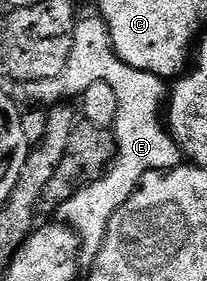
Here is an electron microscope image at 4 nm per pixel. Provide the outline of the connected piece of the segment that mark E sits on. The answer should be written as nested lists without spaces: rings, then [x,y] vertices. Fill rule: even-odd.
[[[100,16],[78,19],[74,28],[74,48],[71,64],[54,86],[42,85],[27,87],[20,92],[25,99],[43,102],[53,106],[62,100],[80,97],[95,83],[109,86],[117,100],[116,118],[113,125],[116,140],[116,154],[110,167],[99,180],[84,183],[59,208],[58,216],[62,223],[72,228],[79,236],[80,261],[84,265],[94,263],[104,242],[108,224],[117,212],[133,195],[149,172],[170,171],[182,165],[183,155],[179,144],[170,136],[165,127],[162,110],[167,94],[167,86],[162,77],[137,70],[129,66],[111,46],[107,23]]]

